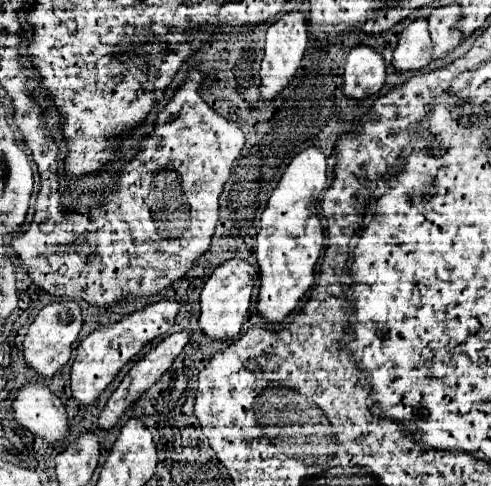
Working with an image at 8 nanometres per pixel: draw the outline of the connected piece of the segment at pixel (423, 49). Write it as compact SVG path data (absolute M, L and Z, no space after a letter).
M417 18L399 36L393 66L397 70L423 70L431 62L431 52L433 42L427 30L427 18Z

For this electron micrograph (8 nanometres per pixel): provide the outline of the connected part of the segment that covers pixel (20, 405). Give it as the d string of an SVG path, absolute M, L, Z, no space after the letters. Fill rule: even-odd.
M33 380L17 390L13 416L21 426L45 438L49 444L63 440L69 430L63 404L45 382Z

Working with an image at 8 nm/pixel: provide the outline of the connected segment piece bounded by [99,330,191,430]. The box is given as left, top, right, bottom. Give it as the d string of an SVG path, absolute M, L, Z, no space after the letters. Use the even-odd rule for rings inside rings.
M181 330L181 332L175 332L175 334L167 334L167 336L165 336L159 344L155 344L141 360L137 360L137 362L133 364L133 368L127 372L127 376L123 378L123 382L119 384L119 388L117 388L117 390L113 392L113 396L107 400L107 404L105 404L105 408L103 408L101 416L99 416L99 428L105 428L105 430L113 428L113 426L117 424L117 420L125 414L125 410L127 410L145 390L149 390L149 388L161 378L163 372L169 370L169 366L171 366L173 360L181 354L181 350L183 350L183 346L189 342L189 338L191 338L191 332L189 332L189 330Z

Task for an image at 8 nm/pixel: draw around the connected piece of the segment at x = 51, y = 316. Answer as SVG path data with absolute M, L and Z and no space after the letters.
M51 302L41 308L41 312L35 316L33 324L29 326L29 332L23 342L23 354L25 362L41 376L53 376L59 372L59 368L69 360L73 342L77 340L77 334L81 330L83 316L81 306L77 302Z

